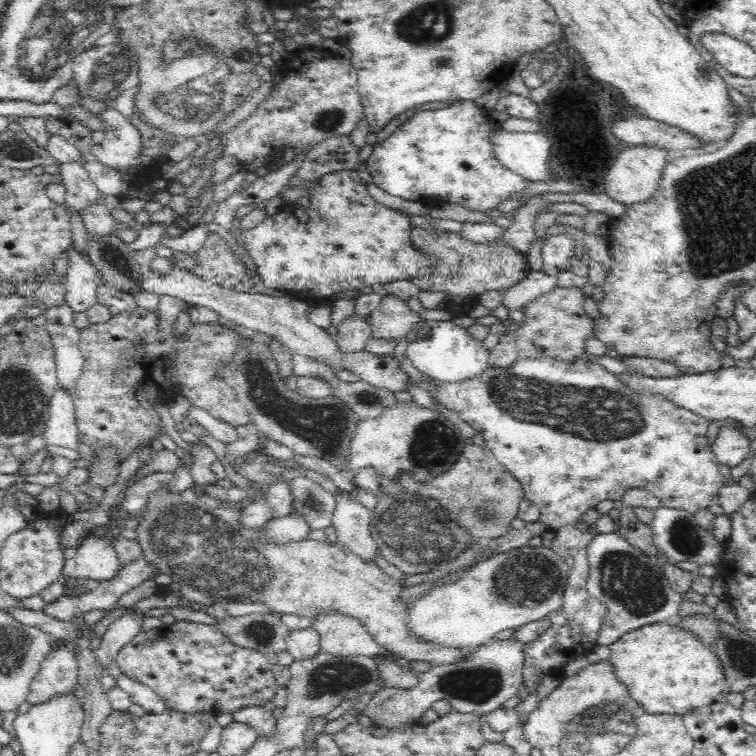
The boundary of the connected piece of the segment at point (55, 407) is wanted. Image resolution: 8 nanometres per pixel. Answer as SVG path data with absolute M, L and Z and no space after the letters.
M58 390L50 402L49 417L42 432L46 448L63 447L77 453L83 444L78 440L78 429L75 423L75 409L70 394Z

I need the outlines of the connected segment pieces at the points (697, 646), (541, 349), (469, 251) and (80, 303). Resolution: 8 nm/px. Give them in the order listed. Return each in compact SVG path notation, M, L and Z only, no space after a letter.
M677 619L673 621L663 621L655 624L646 624L644 627L624 634L624 636L622 636L618 642L616 642L614 645L610 645L609 648L612 650L610 660L614 664L614 672L617 673L618 679L626 684L626 686L630 689L630 695L636 698L636 700L640 701L640 703L642 703L642 705L644 705L644 707L647 709L647 712L682 716L686 714L688 710L701 708L701 706L706 706L707 704L721 699L721 695L727 691L723 673L723 665L721 664L721 661L715 652L712 651L711 648L706 644L704 644L694 632L683 628Z
M554 287L542 297L525 302L521 306L524 320L518 328L504 335L503 339L488 353L489 364L503 367L522 357L547 354L562 360L580 356L586 350L586 342L594 338L595 321L584 312L584 294L580 288Z
M412 229L410 236L412 249L418 256L429 260L429 274L416 273L406 277L406 282L412 282L418 290L424 292L439 292L444 297L444 308L452 316L468 316L474 310L480 296L486 292L508 292L528 278L531 271L525 254L518 253L500 240L487 244L472 244L462 240L457 233Z
M73 249L69 253L69 267L64 278L66 304L74 312L83 312L97 303L97 278L100 276L94 265L82 259Z

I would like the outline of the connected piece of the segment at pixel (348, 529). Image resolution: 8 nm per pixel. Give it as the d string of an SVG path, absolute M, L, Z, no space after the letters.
M350 494L336 495L336 508L331 526L337 532L338 542L352 551L364 564L373 564L380 551L369 531L371 511Z

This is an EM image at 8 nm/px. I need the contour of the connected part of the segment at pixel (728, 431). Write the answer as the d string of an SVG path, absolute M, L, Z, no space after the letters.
M722 426L718 430L718 434L711 444L711 451L714 453L715 459L720 464L726 464L732 468L738 466L750 452L752 440L746 437L740 431L731 426Z

